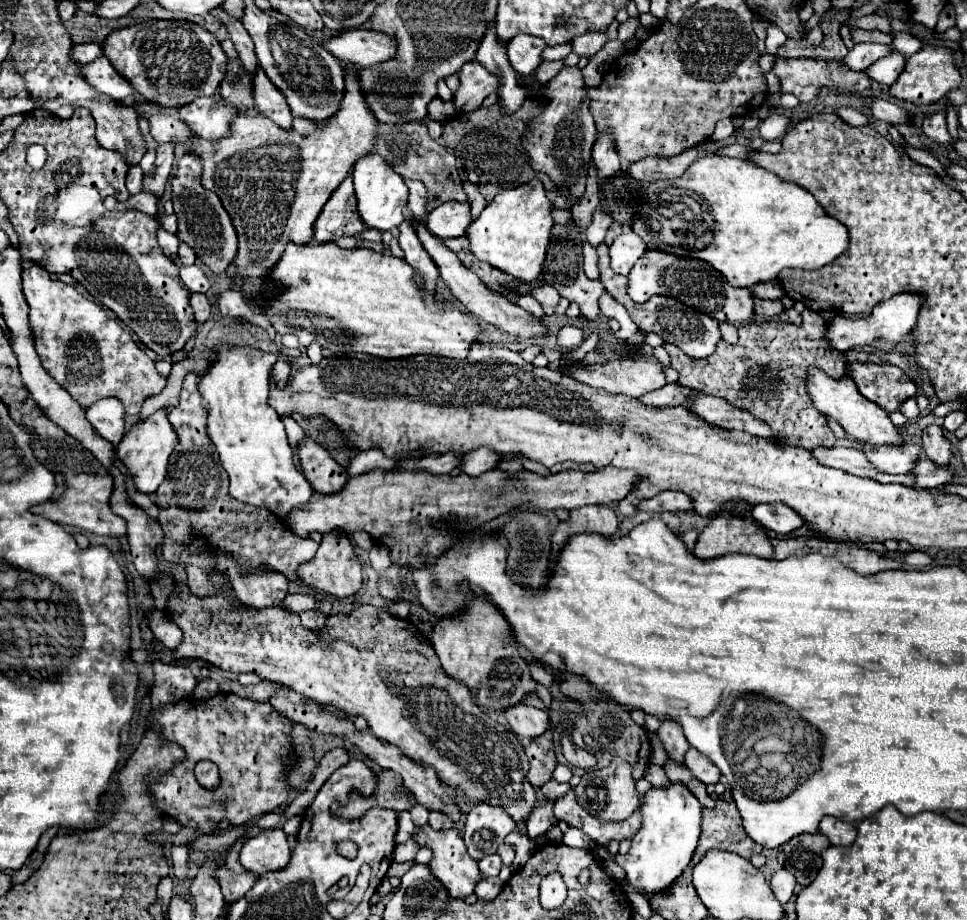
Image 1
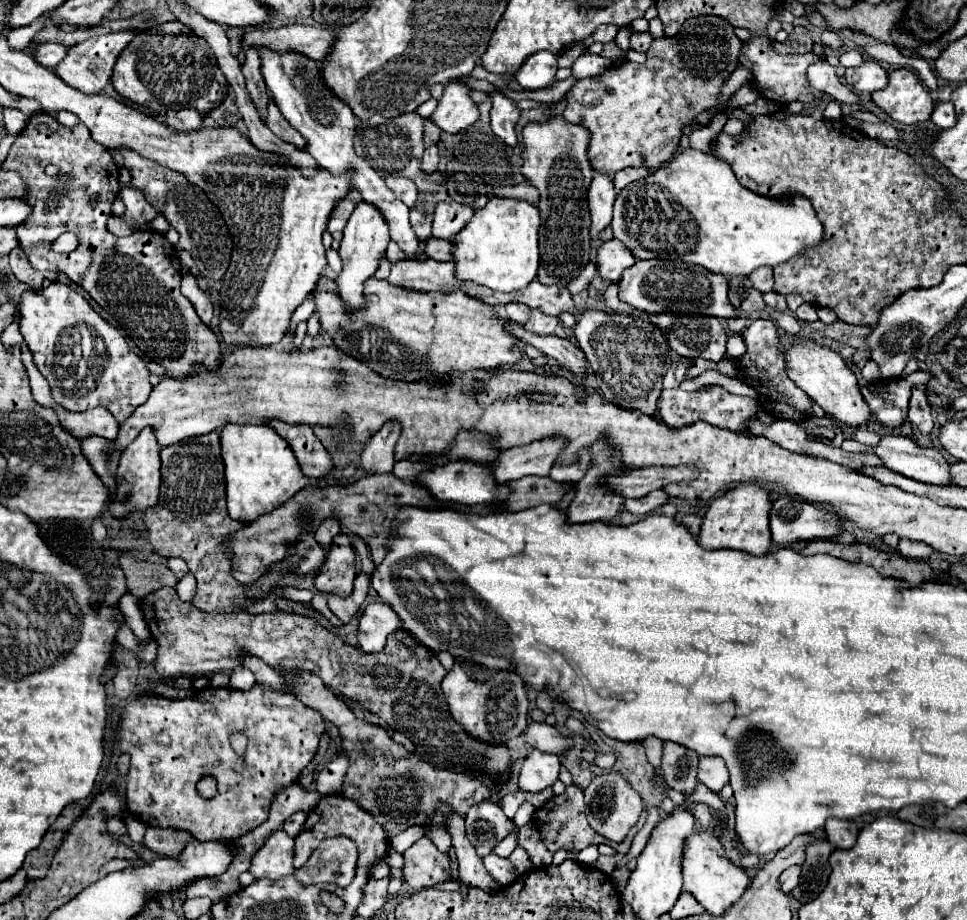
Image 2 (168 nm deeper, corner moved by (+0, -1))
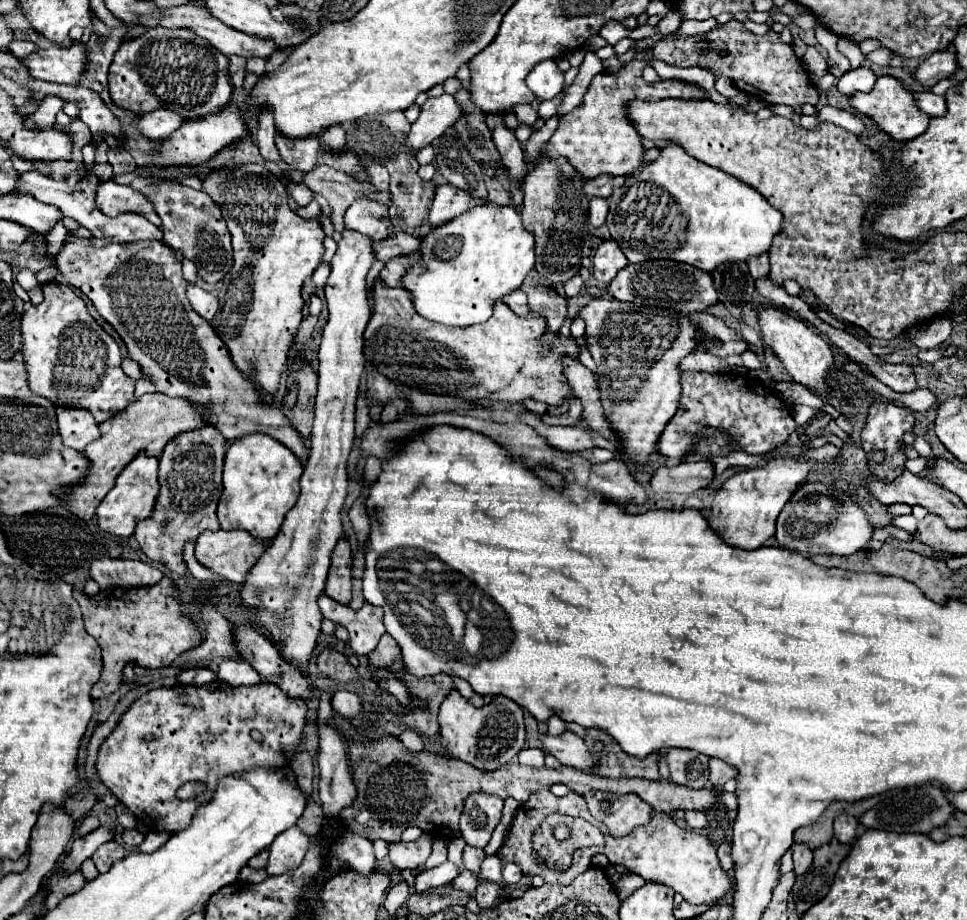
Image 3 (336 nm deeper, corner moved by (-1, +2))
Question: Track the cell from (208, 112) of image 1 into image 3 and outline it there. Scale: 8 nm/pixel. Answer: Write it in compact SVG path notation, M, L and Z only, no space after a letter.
M159 108L149 114L143 114L141 120L137 122L137 126L143 136L153 138L153 140L163 140L165 136L179 130L179 126L183 126L183 122L185 122L185 118L181 118L177 112Z

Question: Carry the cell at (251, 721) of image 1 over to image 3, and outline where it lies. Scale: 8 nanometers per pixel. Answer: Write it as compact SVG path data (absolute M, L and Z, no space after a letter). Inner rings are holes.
M215 680L207 686L187 686L187 688L157 688L157 690L149 690L145 692L143 696L139 696L129 708L127 712L121 716L121 720L117 722L117 726L113 728L113 732L103 740L101 748L99 748L99 756L97 756L97 774L101 770L101 780L103 784L135 814L135 818L139 818L143 822L143 826L147 830L157 830L157 832L179 832L179 830L185 830L185 826L191 824L197 808L201 808L203 804L209 802L209 798L213 796L217 784L225 778L225 776L233 776L233 774L243 774L243 772L249 772L251 768L273 768L273 770L279 770L283 766L289 766L289 760L295 758L297 754L297 748L299 748L299 742L303 738L303 728L307 724L307 702L301 700L301 698L291 698L287 696L279 686L273 686L271 682L259 682L255 686L229 686L221 680ZM251 730L259 730L263 734L263 742L255 742L249 738L249 732ZM189 780L201 780L207 784L207 794L205 796L197 796L193 800L179 800L177 798L177 790L181 784L189 782Z

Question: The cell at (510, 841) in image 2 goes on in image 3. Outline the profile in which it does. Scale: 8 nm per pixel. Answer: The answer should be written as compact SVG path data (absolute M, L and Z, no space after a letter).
M491 854L483 860L481 864L481 876L485 876L487 880L495 880L501 888L506 886L503 878L501 878L501 858L497 854Z

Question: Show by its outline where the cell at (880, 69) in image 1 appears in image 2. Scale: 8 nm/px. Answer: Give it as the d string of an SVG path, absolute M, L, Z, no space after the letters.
M866 61L864 65L846 69L844 77L846 77L846 85L850 85L856 91L866 91L866 93L880 91L888 83L886 69L882 69L876 61Z

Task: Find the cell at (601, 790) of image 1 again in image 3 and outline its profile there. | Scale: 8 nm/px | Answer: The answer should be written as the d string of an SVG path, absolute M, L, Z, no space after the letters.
M589 790L585 794L593 818L609 828L611 836L627 836L633 828L649 822L651 806L637 794L617 796L613 792Z

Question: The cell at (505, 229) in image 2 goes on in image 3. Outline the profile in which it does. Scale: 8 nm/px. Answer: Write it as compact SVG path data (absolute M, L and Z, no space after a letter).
M485 204L467 210L457 220L431 230L423 238L423 250L419 250L423 262L411 268L403 278L403 288L411 292L415 310L431 320L445 326L471 326L485 322L493 312L493 302L501 300L505 294L517 290L525 276L535 268L535 240L533 234L525 230L519 210L513 204Z

